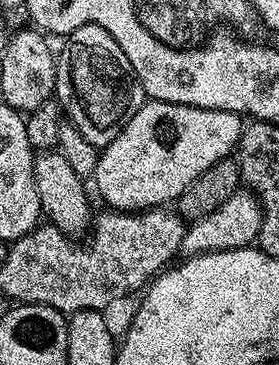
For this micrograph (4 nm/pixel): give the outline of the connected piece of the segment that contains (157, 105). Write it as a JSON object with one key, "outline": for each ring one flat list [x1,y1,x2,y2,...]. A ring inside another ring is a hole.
{"outline":[[158,99,147,101,127,121,127,125,105,147,100,148,97,156,97,168,93,170,92,182,97,182,97,191,105,202,106,208,114,211,147,211,151,207,163,207,172,204,211,165,234,154,243,130,242,116,235,111,216,111,192,107,182,103,164,103]]}

